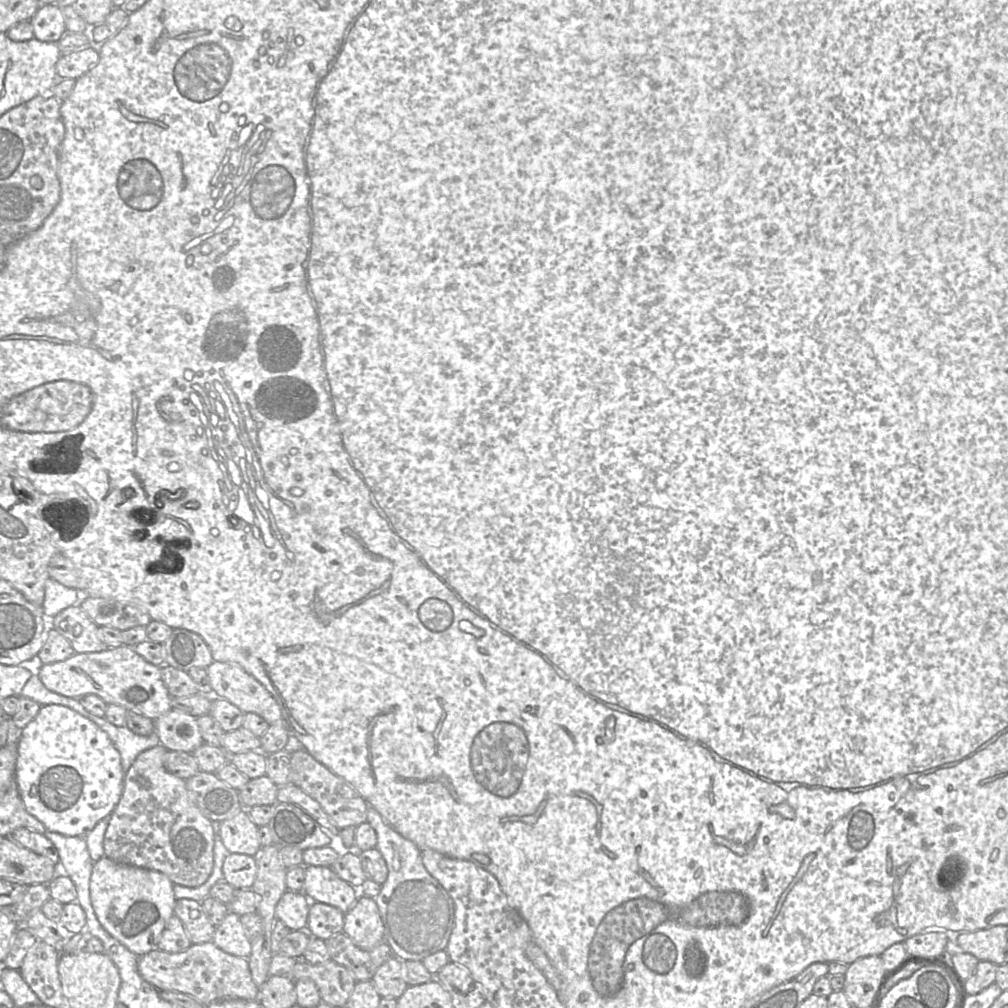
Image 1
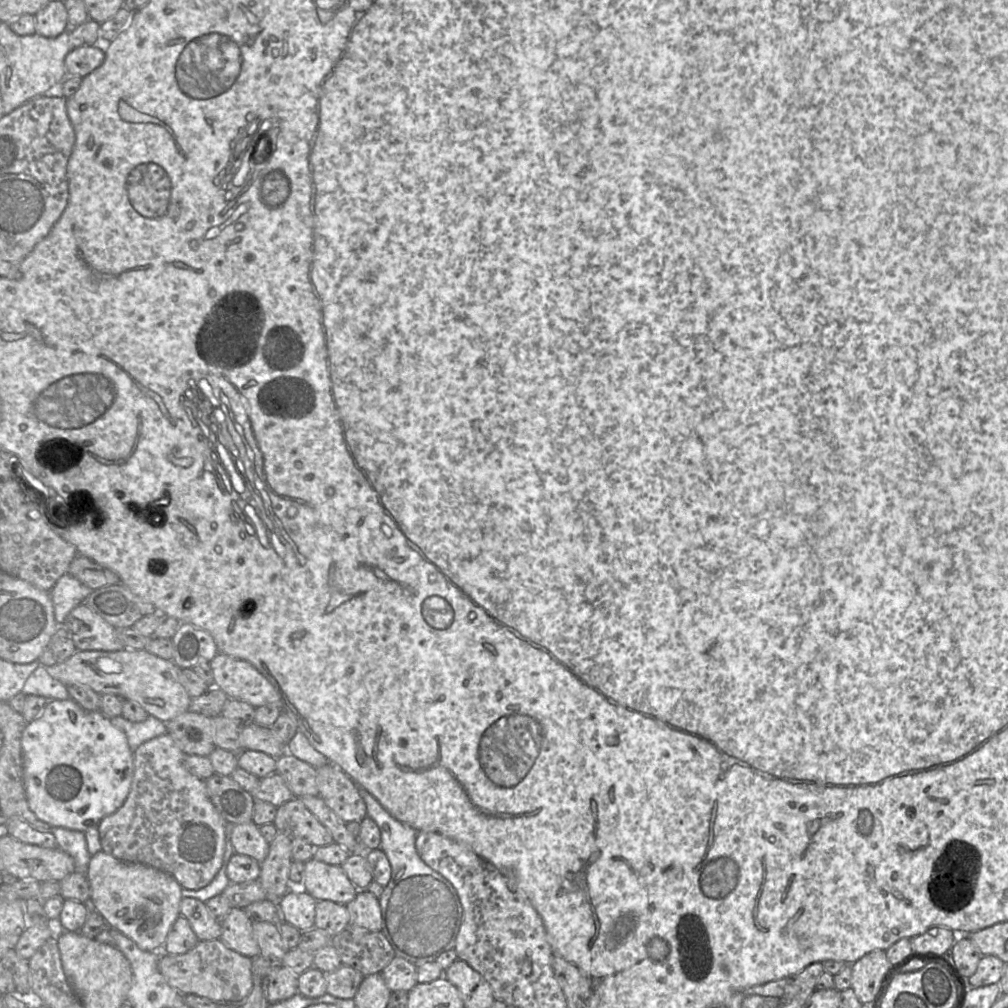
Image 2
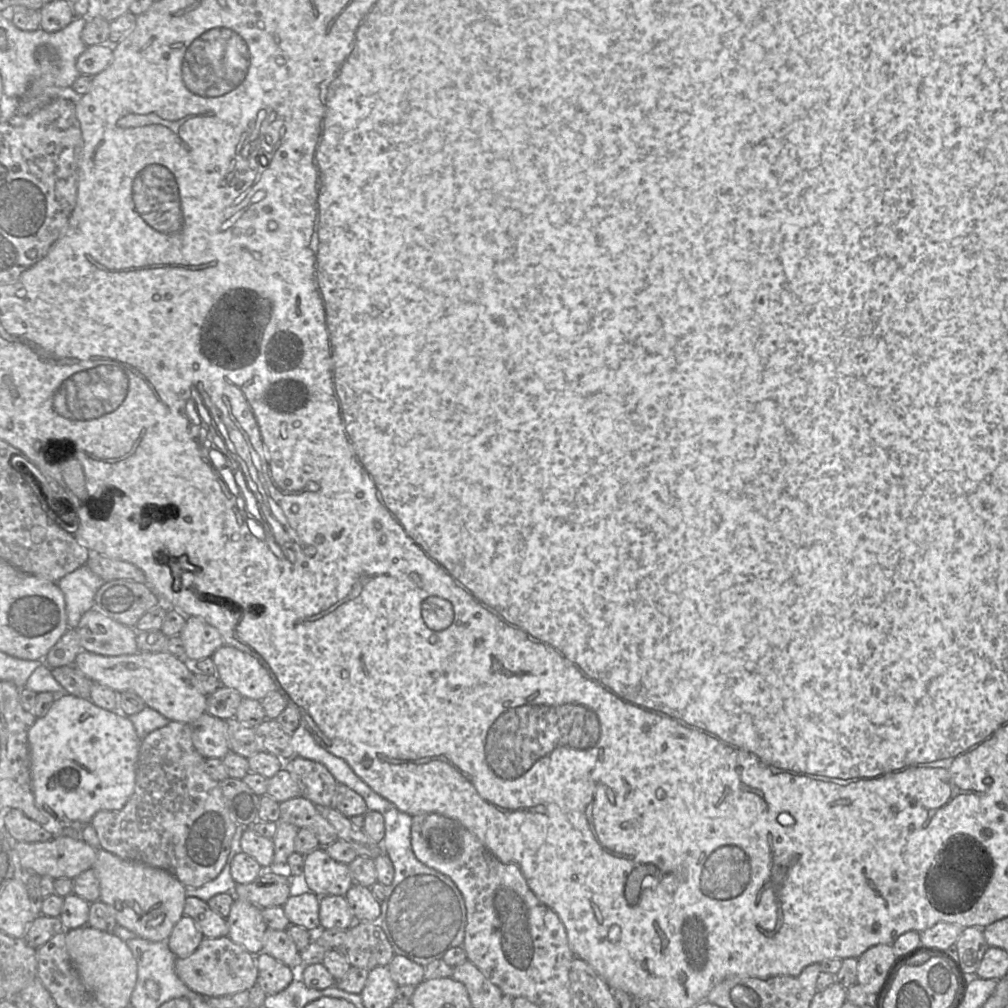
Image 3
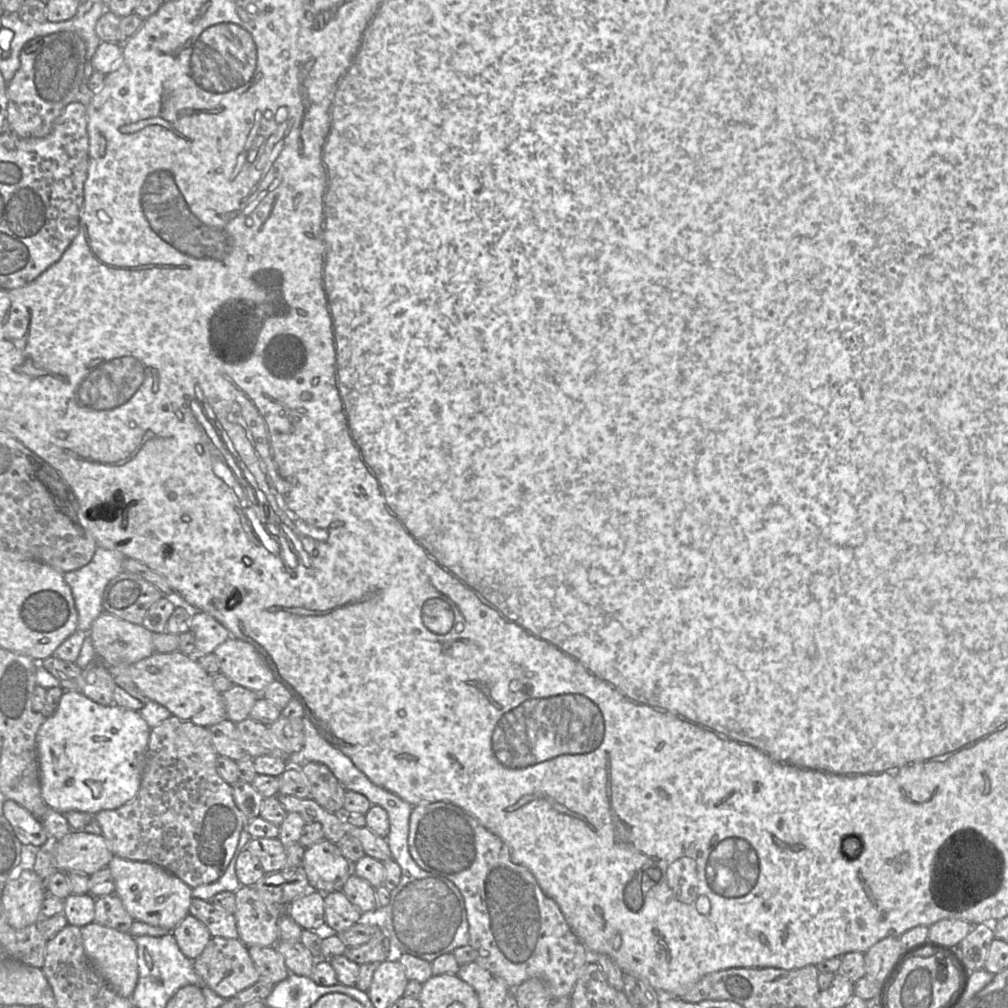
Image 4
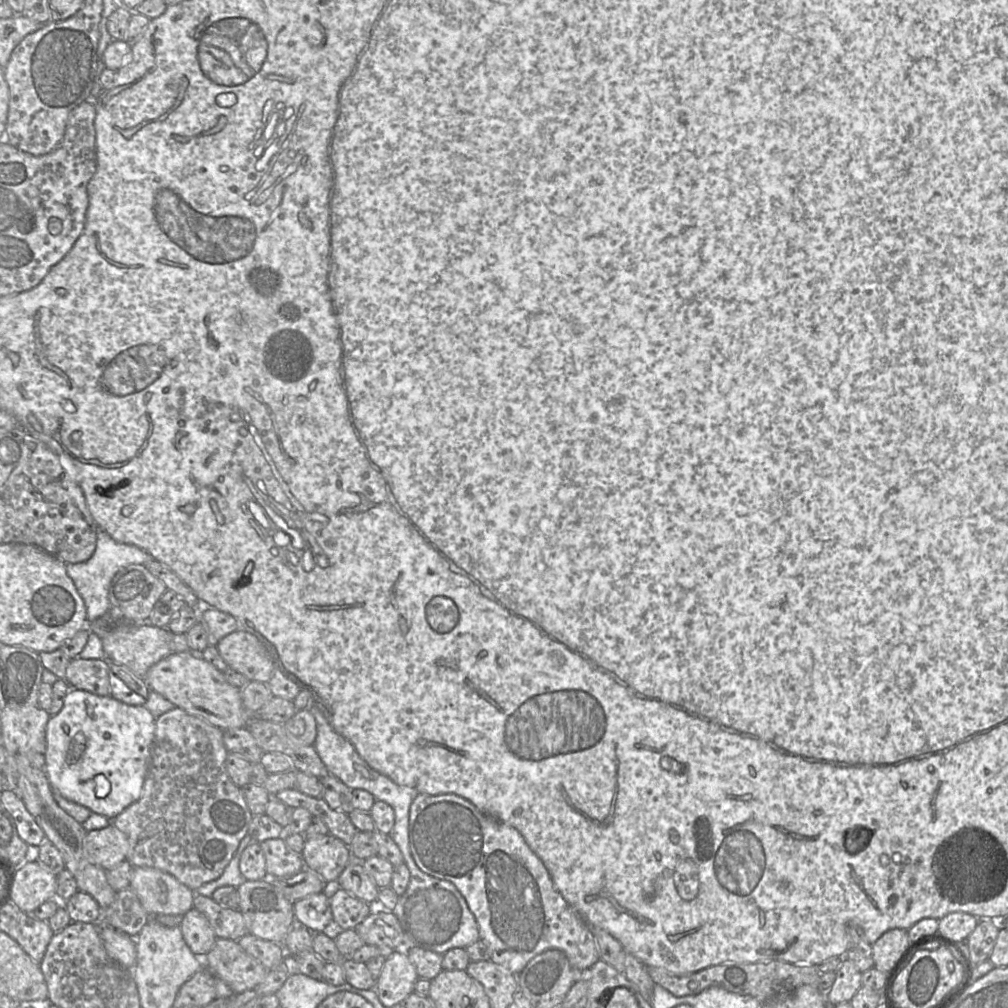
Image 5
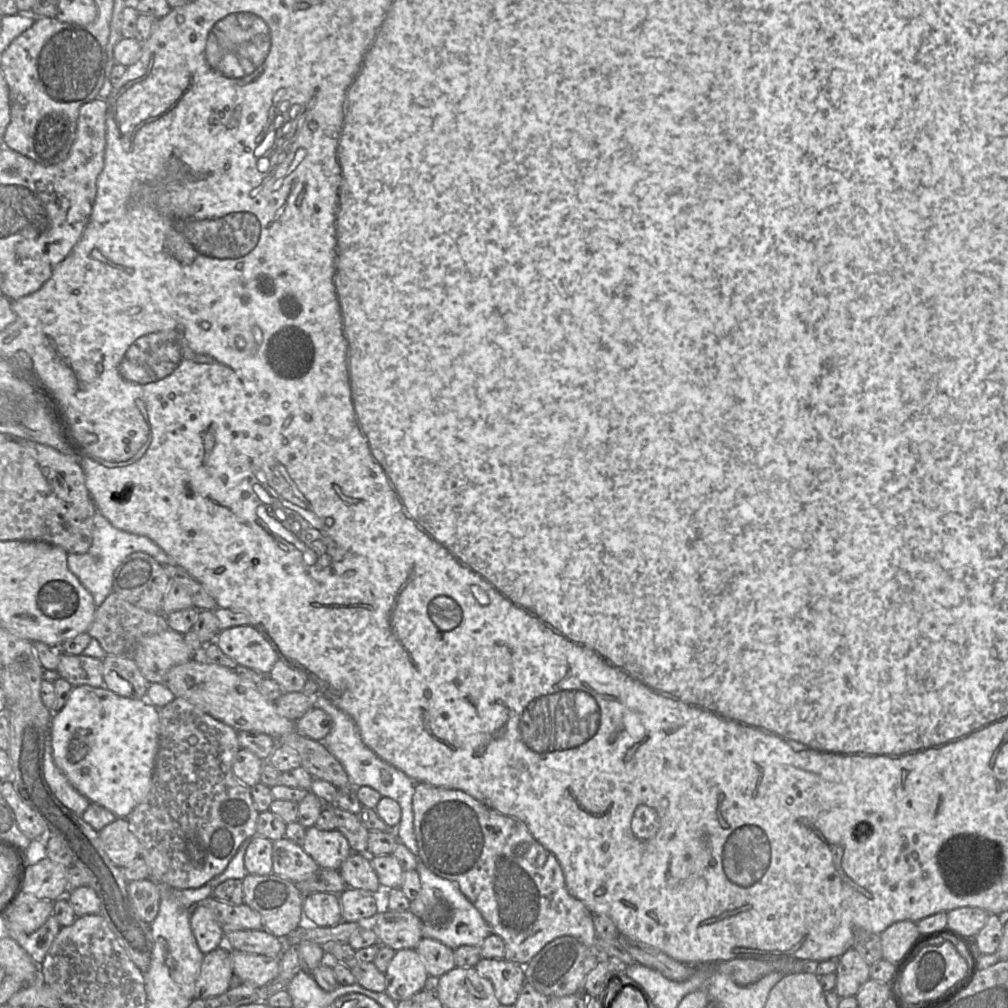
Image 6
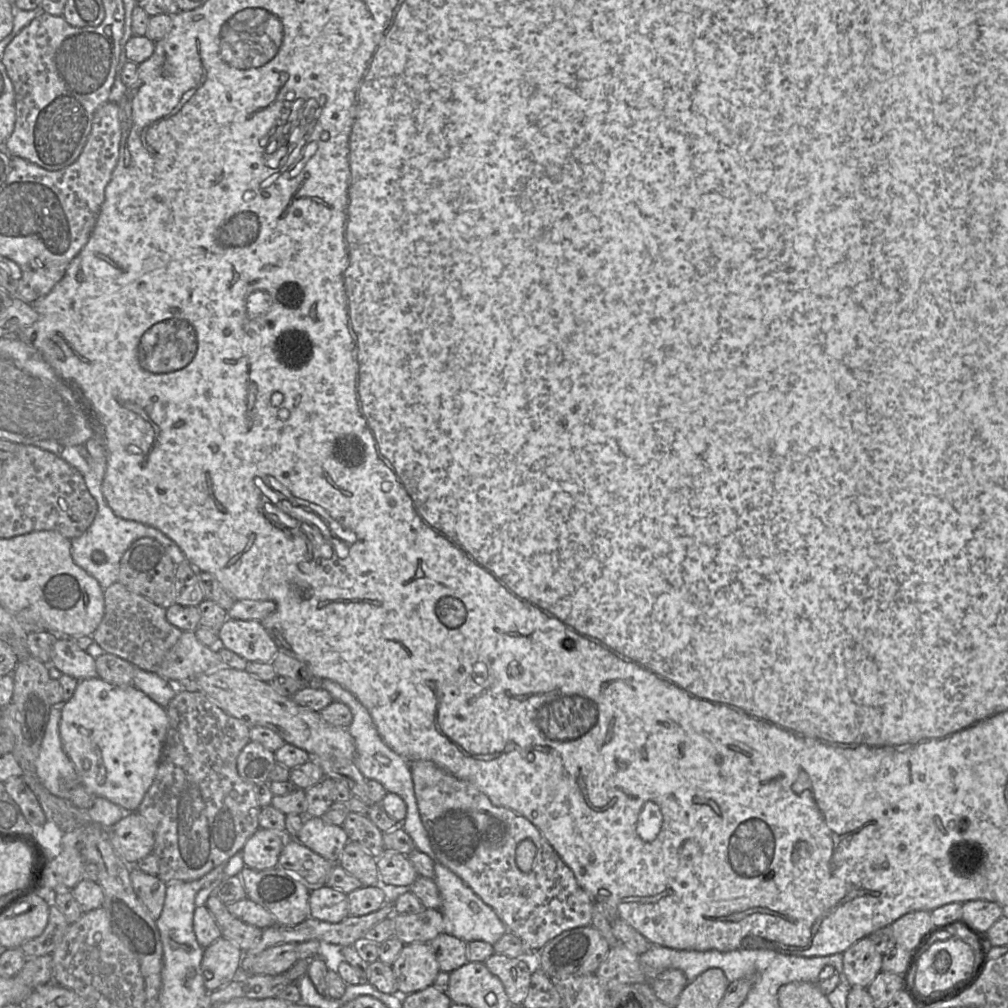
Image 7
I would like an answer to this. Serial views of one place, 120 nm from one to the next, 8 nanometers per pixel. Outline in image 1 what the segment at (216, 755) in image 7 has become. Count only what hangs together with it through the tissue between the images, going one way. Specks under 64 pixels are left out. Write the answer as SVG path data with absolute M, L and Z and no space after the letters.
M158 744L152 748L149 748L141 752L136 757L129 770L125 773L124 786L121 798L113 812L109 815L109 824L104 835L103 843L104 855L114 860L115 862L123 865L132 865L135 867L160 871L167 875L173 883L183 885L186 887L198 887L207 881L213 870L214 823L201 813L199 808L191 799L189 791L186 787L185 779L177 777L166 770L164 766L164 756L167 753L167 751L168 749L165 748L162 744Z

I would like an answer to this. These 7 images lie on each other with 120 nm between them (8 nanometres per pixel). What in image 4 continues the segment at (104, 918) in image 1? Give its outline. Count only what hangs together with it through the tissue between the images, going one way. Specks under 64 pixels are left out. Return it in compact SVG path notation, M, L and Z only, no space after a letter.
M114 855L107 867L115 880L115 892L134 919L153 926L173 930L188 914L192 888L164 868L144 861Z

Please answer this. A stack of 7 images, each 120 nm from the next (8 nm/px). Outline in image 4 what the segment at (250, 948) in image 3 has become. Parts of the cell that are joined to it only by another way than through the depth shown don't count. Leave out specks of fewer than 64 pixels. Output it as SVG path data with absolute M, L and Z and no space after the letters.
M254 886L235 891L238 939L247 947L275 946L279 941L278 920L284 908L263 897Z

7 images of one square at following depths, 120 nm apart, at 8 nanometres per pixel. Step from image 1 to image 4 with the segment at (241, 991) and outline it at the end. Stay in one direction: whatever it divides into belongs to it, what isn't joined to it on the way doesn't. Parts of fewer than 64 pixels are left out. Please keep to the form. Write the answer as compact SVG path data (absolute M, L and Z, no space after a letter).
M212 937L203 952L193 960L195 972L217 995L228 1000L257 983L261 976L253 963L248 947L238 938Z

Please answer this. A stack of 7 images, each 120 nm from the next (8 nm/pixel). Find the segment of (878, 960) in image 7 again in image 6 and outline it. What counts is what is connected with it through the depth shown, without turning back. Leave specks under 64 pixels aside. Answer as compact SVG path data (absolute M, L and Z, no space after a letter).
M850 948L838 958L836 986L840 998L855 996L870 979L870 967L855 948Z

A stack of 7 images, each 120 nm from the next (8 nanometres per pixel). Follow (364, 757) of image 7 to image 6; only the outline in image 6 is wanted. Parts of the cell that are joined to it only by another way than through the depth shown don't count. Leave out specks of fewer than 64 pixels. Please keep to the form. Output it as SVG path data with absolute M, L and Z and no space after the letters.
M318 689L314 697L314 707L321 708L333 720L329 734L322 741L329 752L342 764L348 774L352 787L369 786L383 797L389 797L399 803L402 811L401 820L394 830L399 842L403 843L418 858L418 846L414 834L413 795L416 782L403 771L378 757L361 739L358 727L353 719L333 705Z

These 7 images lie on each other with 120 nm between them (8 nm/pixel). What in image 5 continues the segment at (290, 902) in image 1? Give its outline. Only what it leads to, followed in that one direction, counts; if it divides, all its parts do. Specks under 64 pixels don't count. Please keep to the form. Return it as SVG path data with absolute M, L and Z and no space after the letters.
M324 892L311 894L294 902L296 924L312 933L321 933L333 928L333 916L329 894Z

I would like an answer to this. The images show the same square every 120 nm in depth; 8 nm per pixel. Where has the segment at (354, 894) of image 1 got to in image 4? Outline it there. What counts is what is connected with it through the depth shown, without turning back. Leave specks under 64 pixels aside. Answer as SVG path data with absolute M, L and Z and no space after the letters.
M323 839L306 848L302 871L311 890L330 893L342 890L352 867L335 843Z

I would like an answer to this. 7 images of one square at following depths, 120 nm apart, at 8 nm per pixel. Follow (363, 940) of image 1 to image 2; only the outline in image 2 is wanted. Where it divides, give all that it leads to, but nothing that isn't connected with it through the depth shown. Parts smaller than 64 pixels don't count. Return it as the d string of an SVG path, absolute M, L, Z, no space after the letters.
M359 890L356 897L346 905L350 925L381 931L381 909L379 900L367 890Z

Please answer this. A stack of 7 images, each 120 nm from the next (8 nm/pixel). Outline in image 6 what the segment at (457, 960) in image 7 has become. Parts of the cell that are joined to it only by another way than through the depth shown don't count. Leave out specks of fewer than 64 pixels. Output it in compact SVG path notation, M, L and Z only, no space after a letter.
M423 938L415 950L430 976L440 977L456 967L454 950L437 940Z

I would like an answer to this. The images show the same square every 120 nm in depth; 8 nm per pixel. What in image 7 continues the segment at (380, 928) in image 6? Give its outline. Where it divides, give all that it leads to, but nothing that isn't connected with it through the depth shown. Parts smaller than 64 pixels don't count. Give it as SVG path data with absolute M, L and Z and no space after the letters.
M426 908L416 914L394 913L395 935L404 945L430 943L444 932L443 915L439 909Z

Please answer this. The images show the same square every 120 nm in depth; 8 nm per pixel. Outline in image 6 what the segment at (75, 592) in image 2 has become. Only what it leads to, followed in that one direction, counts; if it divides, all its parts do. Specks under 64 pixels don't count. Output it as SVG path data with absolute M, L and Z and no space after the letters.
M95 507L91 547L84 554L68 553L67 564L69 570L92 595L95 606L99 607L113 591L115 570L129 555L135 552L145 552L162 565L174 564L170 556L151 539L114 527Z

